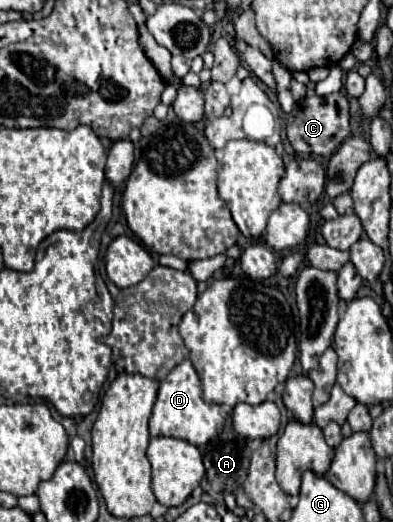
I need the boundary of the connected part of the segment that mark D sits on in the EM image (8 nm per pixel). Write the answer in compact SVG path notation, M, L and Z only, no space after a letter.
M186 358L176 368L172 368L170 374L160 382L158 398L152 408L152 416L150 416L150 434L152 436L174 436L194 446L202 446L208 440L216 438L222 432L222 426L224 426L224 418L220 416L220 406L204 402L202 382L192 362Z

